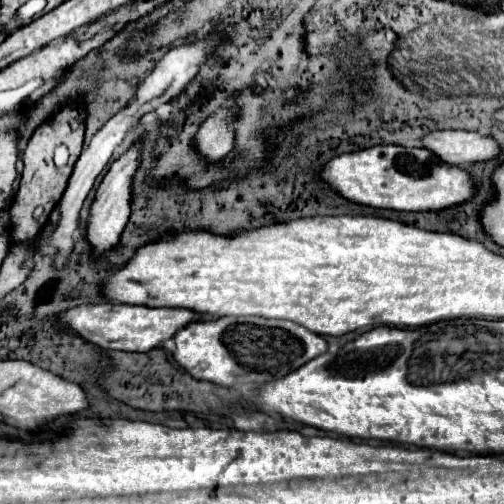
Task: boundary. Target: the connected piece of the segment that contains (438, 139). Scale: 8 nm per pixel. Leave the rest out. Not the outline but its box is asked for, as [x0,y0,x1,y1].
[422,130,498,166]

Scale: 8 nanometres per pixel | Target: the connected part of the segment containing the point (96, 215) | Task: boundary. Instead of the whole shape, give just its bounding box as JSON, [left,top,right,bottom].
[88,140,142,252]

